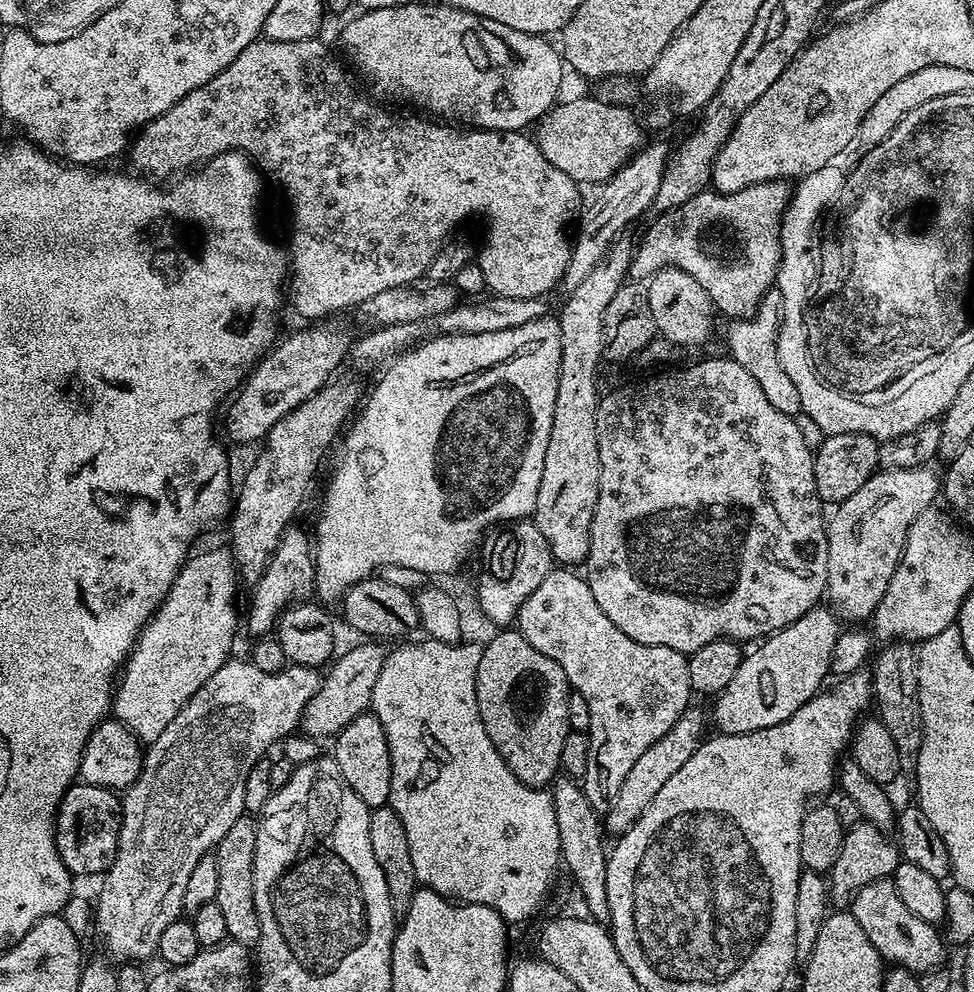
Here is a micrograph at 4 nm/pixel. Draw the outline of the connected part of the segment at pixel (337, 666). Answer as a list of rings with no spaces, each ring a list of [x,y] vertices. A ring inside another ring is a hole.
[[[360,642],[357,648],[349,652],[341,651],[327,665],[318,690],[310,702],[306,702],[304,713],[300,715],[300,728],[309,736],[317,738],[335,738],[354,718],[365,715],[371,709],[374,682],[378,682],[384,665],[386,648],[380,642]],[[341,655],[341,656],[340,656]],[[340,656],[340,657],[339,657]]]

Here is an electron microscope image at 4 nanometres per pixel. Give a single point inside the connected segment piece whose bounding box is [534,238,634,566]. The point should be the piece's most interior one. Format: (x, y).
(568, 493)

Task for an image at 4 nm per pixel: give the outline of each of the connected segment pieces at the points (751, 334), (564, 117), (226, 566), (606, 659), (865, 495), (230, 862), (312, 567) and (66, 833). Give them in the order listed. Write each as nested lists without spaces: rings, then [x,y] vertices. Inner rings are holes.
[[[770,290],[760,299],[760,305],[756,307],[756,315],[747,318],[736,318],[731,321],[728,328],[728,349],[727,355],[738,362],[745,370],[750,370],[754,382],[764,388],[766,398],[770,398],[770,406],[774,410],[782,410],[782,414],[795,418],[800,413],[800,399],[798,390],[790,374],[784,372],[780,364],[780,355],[776,349],[776,338],[780,331],[782,319],[782,305],[780,293]]]
[[[592,96],[563,100],[540,117],[534,139],[538,150],[546,154],[546,162],[558,166],[577,185],[603,184],[644,147],[646,137],[631,107],[614,104],[607,98],[595,100]]]
[[[227,547],[212,548],[209,552],[197,551],[189,555],[174,578],[163,604],[149,618],[136,639],[136,646],[122,669],[114,688],[111,711],[115,719],[125,724],[141,742],[151,742],[174,722],[178,710],[186,706],[190,697],[233,655],[232,643],[236,640],[236,561]]]
[[[564,566],[553,567],[550,574],[526,598],[518,617],[518,631],[534,646],[534,650],[542,650],[550,658],[562,666],[569,685],[582,698],[586,698],[586,706],[590,706],[590,726],[587,734],[590,738],[590,762],[586,762],[586,774],[582,778],[582,787],[590,806],[598,814],[608,811],[614,802],[622,781],[634,762],[645,750],[650,750],[674,722],[689,708],[694,693],[690,686],[687,655],[678,650],[670,650],[670,646],[650,646],[634,642],[634,638],[626,638],[606,614],[594,602],[594,594],[590,594],[590,586],[583,575],[575,576],[575,571]]]
[[[932,466],[910,470],[873,472],[872,477],[850,498],[835,505],[836,512],[826,520],[828,530],[828,587],[826,600],[837,617],[844,622],[868,622],[876,612],[878,602],[894,578],[894,570],[904,553],[906,538],[914,518],[922,510],[933,507],[932,500],[942,488],[942,480]]]
[[[245,814],[226,830],[222,842],[218,842],[214,855],[218,862],[218,894],[214,903],[222,909],[226,921],[228,940],[252,950],[260,942],[260,919],[254,906],[254,846],[257,821]]]
[[[289,526],[282,534],[278,546],[264,566],[256,584],[251,585],[252,605],[248,608],[248,632],[252,638],[264,638],[280,623],[285,608],[304,602],[316,590],[316,558],[314,540],[297,526]],[[309,595],[309,596],[308,596]]]
[[[74,782],[56,809],[56,849],[73,877],[96,876],[108,871],[116,860],[122,800],[111,788]]]

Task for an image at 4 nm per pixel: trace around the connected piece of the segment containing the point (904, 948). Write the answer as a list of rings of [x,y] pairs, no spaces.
[[[890,878],[862,886],[850,901],[850,911],[858,918],[858,926],[862,926],[866,938],[874,942],[874,950],[878,950],[881,960],[889,965],[919,974],[945,963],[946,940],[941,929],[930,922],[922,922],[918,914],[910,914],[902,898],[898,898],[898,890]]]

